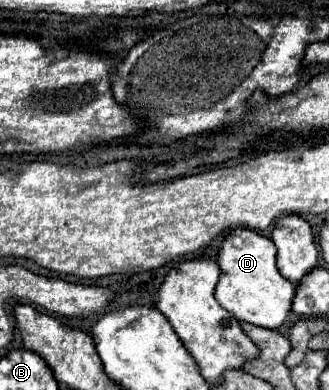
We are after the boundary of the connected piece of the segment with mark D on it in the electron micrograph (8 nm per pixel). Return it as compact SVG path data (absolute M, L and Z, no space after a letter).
M230 230L222 242L218 266L222 268L222 276L216 286L216 300L236 316L236 320L268 330L278 330L288 320L296 288L280 274L276 266L276 246L270 238L254 230Z

